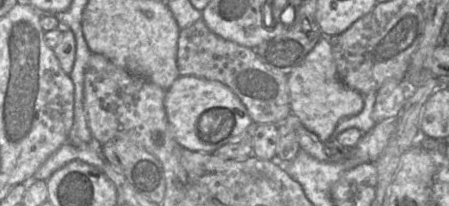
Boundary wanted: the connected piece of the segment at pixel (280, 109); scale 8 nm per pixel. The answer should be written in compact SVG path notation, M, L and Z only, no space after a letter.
M203 19L180 30L178 39L177 67L180 76L196 76L218 81L229 87L245 105L254 125L263 123L280 124L292 113L288 89L288 76L273 72L258 58L254 50L226 40L212 32Z

